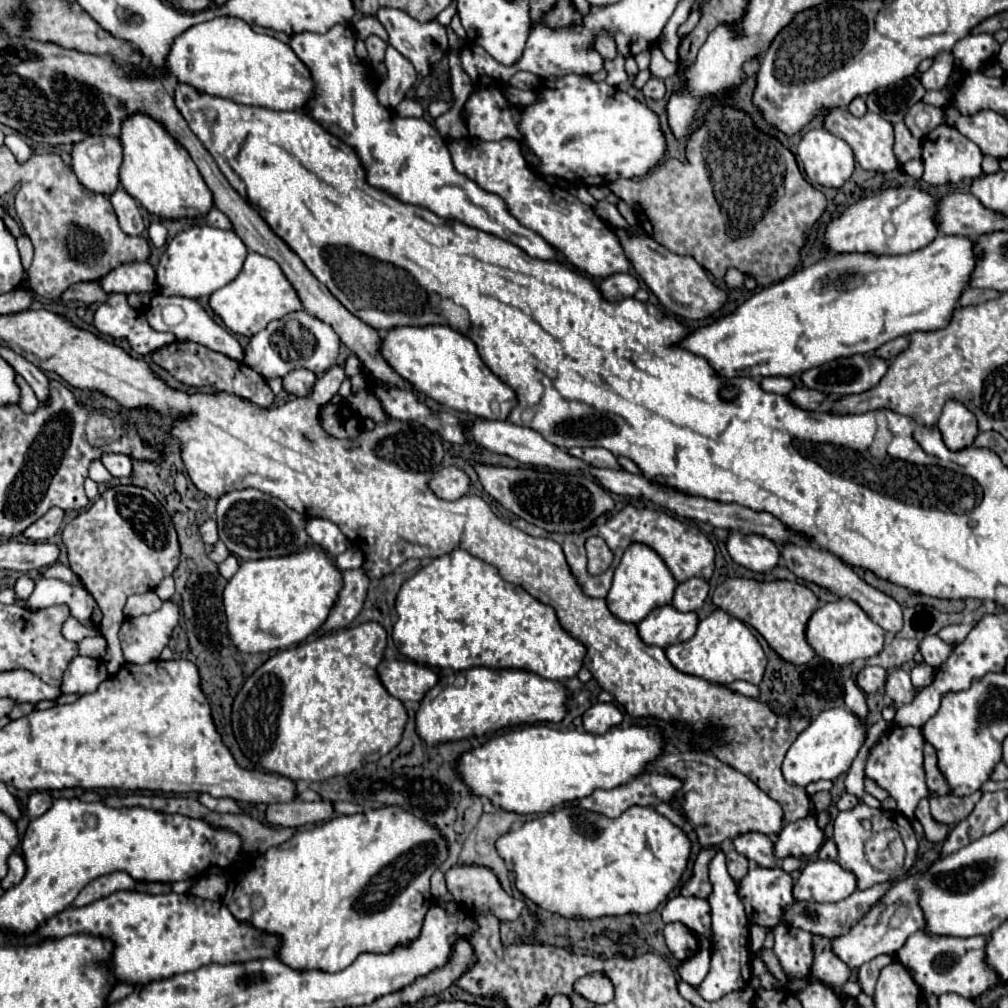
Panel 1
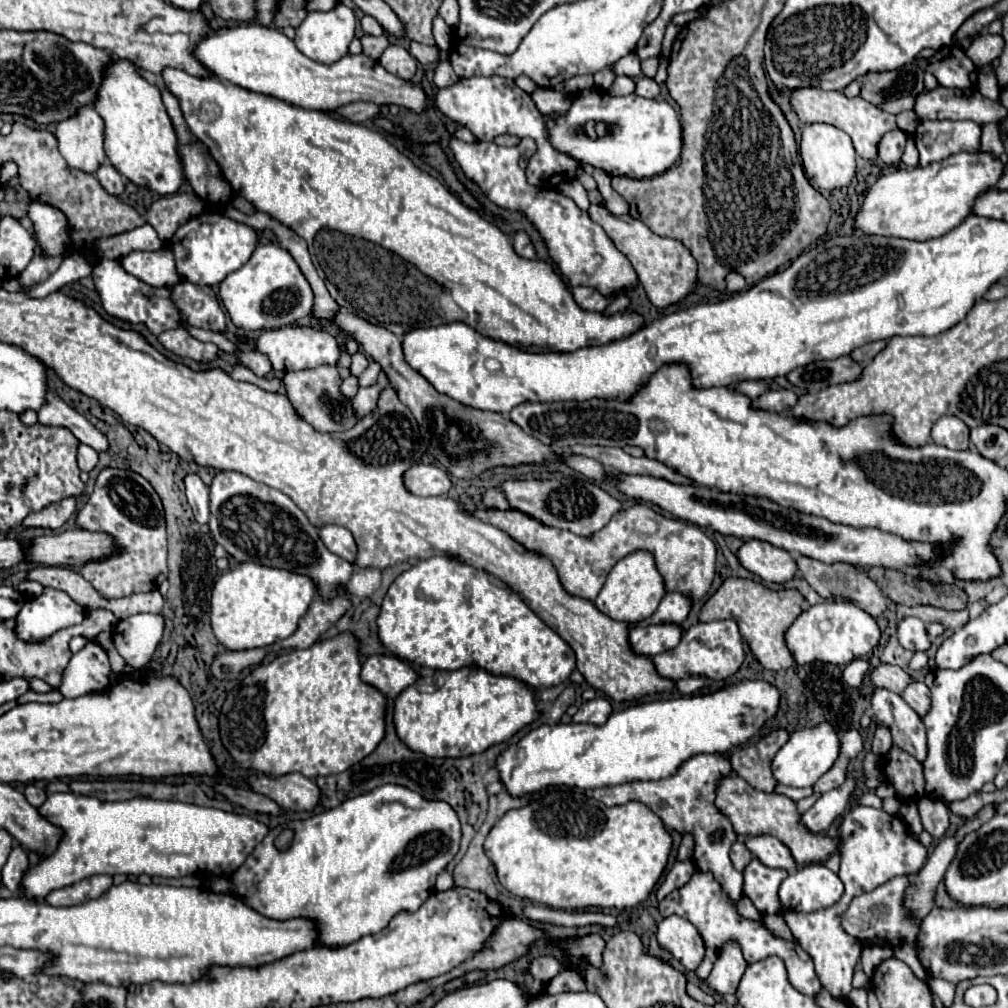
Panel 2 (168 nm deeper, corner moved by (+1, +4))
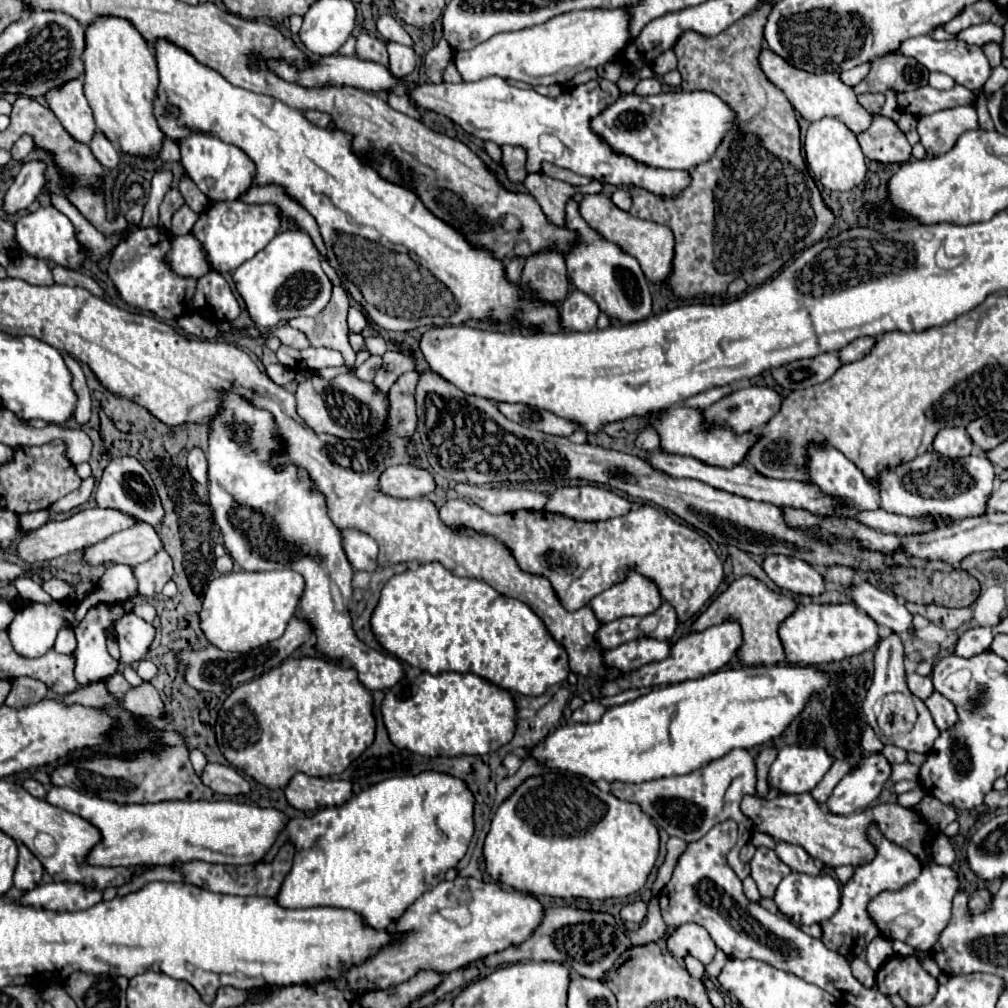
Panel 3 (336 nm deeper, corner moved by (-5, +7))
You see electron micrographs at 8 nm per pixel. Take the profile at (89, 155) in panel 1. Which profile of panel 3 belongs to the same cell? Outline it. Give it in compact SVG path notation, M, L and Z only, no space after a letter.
M82 78L68 80L66 84L48 90L44 94L44 100L70 136L84 144L92 140L92 134L96 132L96 122L82 90Z

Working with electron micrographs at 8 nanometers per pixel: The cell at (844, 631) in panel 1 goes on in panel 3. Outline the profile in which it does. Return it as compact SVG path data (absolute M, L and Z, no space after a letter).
M806 604L798 606L778 626L778 636L790 664L824 664L838 662L872 650L880 636L878 624L854 604Z

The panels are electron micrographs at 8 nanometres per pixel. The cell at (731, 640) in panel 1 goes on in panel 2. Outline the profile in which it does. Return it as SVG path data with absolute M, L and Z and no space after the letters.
M722 619L722 621L708 621L708 623L698 623L690 627L684 633L678 647L652 657L652 661L656 665L656 671L662 677L668 677L674 681L680 681L686 677L704 677L712 681L724 681L742 667L744 657L746 657L744 641L736 621Z

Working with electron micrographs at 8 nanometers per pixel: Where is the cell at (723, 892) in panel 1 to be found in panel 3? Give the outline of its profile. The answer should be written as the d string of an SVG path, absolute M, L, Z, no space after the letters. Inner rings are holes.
M742 748L732 750L730 754L710 762L708 766L694 770L690 774L684 774L684 776L658 778L658 780L650 780L650 782L642 782L642 784L612 782L610 792L620 800L640 804L640 808L654 820L654 824L658 828L664 828L670 836L678 836L684 842L700 840L708 832L708 828L712 828L714 824L724 822L724 820L734 820L738 824L738 842L728 854L728 864L738 874L738 878L746 878L750 874L750 864L740 862L738 852L746 842L750 842L754 824L748 816L742 814L740 800L724 802L726 790L730 788L730 784L734 780L738 780L742 784L742 794L756 796L756 764L754 764L754 756L748 750L742 750ZM744 786L746 786L746 792L744 792Z

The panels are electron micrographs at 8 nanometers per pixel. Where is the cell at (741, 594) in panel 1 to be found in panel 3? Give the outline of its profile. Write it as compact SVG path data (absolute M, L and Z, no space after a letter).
M742 576L734 580L726 592L722 592L692 624L692 630L706 630L722 622L738 622L742 628L742 646L738 648L738 660L746 666L770 666L784 662L784 648L778 638L778 626L796 610L796 602L788 592L774 592L754 576Z

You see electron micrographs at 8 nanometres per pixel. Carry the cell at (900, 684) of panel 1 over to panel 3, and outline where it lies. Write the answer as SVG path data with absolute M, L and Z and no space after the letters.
M934 692L934 694L932 694L928 700L924 700L924 702L926 702L928 710L932 712L932 718L934 718L934 722L936 722L936 726L938 726L940 732L952 728L952 726L958 722L958 714L956 714L954 704L952 704L950 700L946 700L942 694Z

